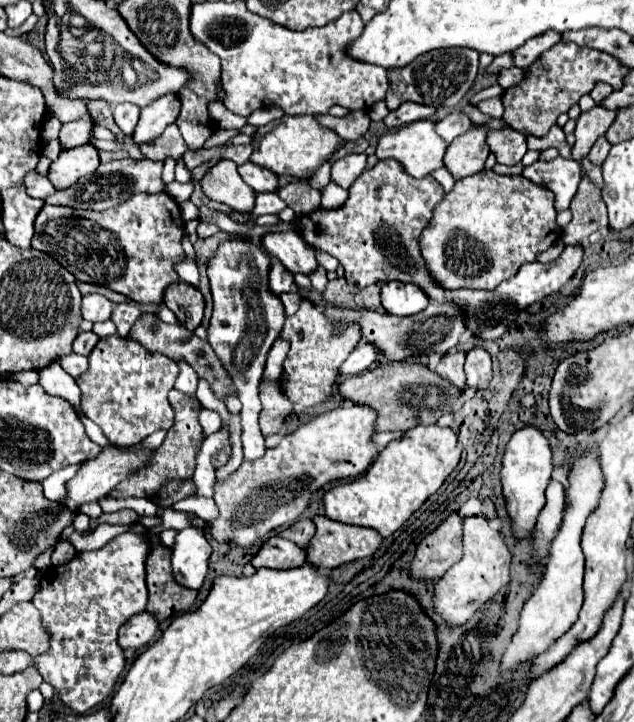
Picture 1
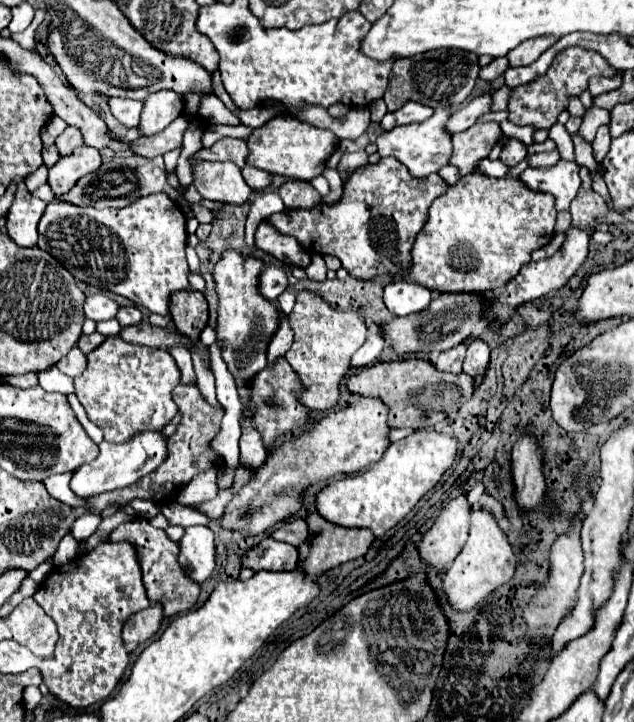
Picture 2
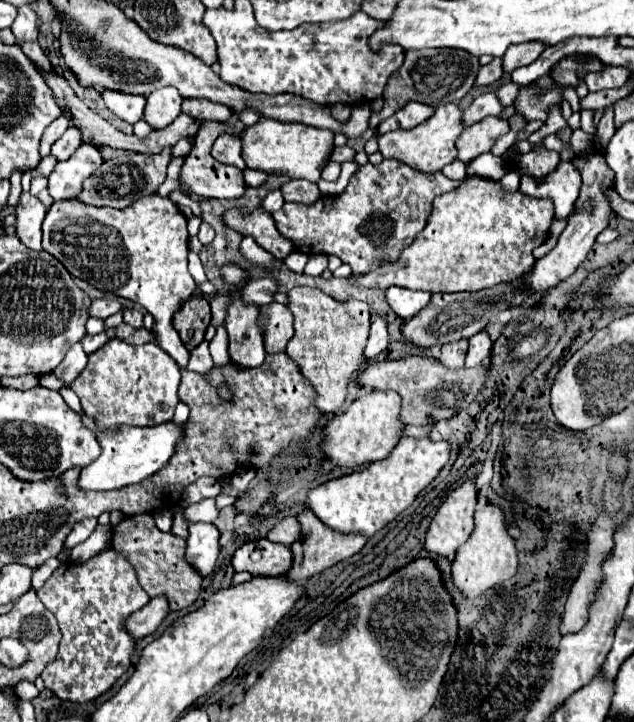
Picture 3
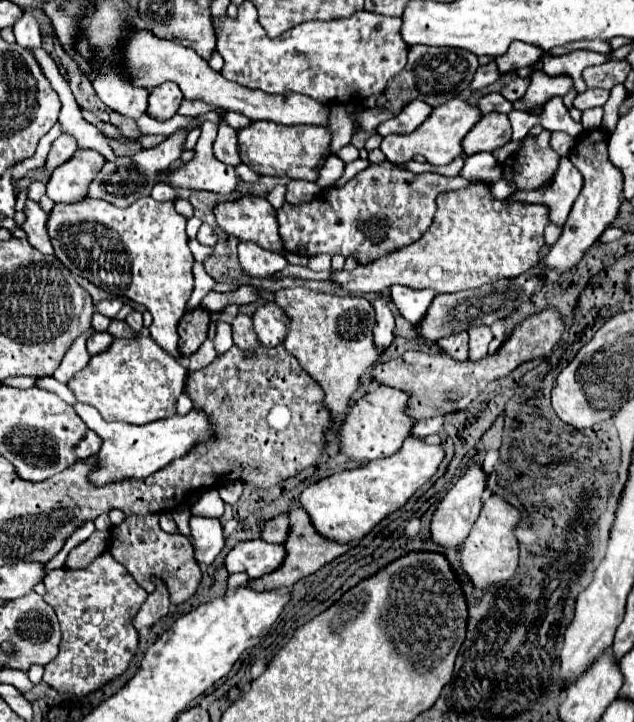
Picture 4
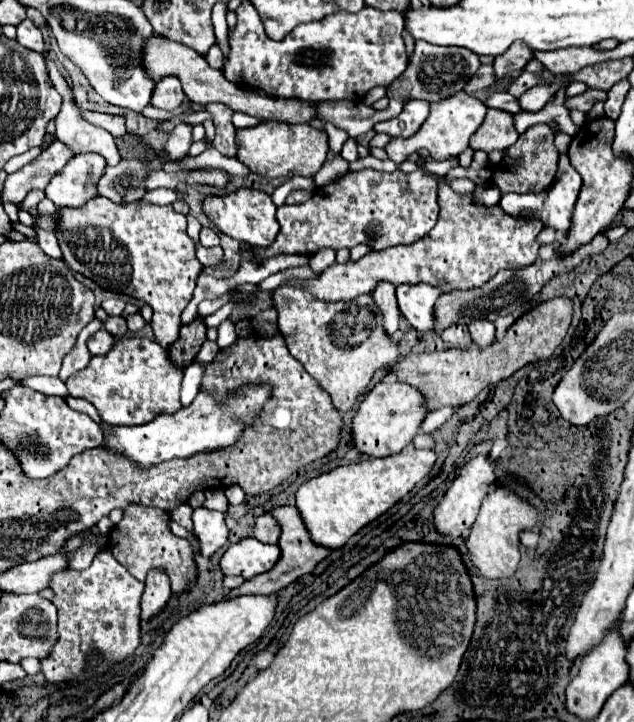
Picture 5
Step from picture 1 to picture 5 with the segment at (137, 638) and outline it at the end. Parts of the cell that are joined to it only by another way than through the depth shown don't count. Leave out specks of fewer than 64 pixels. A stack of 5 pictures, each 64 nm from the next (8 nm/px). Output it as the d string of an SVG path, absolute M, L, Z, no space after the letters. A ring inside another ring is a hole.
M150 570L146 590L144 590L144 596L142 596L140 620L148 622L152 616L160 614L166 608L170 596L172 596L172 592L170 592L168 576L164 576L162 570Z

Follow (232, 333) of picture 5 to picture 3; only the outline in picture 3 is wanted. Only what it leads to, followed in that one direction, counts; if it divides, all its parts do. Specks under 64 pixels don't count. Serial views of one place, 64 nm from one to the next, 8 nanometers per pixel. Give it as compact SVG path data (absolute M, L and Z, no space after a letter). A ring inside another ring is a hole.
M218 326L216 328L216 336L210 342L210 356L212 356L214 368L224 368L230 362L230 358L228 358L228 346L226 344L228 344L228 336L222 330L222 326Z

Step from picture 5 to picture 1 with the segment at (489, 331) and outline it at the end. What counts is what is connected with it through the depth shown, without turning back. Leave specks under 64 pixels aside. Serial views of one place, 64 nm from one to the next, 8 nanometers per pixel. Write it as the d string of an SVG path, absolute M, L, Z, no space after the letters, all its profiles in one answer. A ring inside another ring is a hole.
M474 348L466 354L466 378L468 388L486 390L492 380L492 360L484 348Z

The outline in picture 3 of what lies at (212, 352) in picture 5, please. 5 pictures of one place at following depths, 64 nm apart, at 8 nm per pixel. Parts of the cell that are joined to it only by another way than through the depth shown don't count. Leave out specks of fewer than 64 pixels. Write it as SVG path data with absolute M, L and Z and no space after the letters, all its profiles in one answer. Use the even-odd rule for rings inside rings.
M204 340L202 344L198 344L196 350L192 350L188 370L196 372L196 374L202 374L202 376L208 376L210 368L212 368L212 356L208 352L208 342Z

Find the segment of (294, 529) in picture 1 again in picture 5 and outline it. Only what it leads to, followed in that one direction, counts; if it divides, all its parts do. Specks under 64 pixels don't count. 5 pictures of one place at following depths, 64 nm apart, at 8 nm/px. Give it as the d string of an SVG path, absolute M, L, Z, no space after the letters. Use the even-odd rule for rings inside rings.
M262 514L254 526L254 538L258 538L264 544L278 544L280 524L276 524L276 520L272 520L272 516Z

